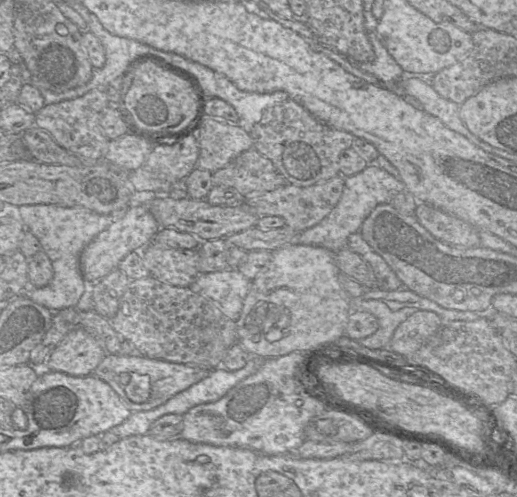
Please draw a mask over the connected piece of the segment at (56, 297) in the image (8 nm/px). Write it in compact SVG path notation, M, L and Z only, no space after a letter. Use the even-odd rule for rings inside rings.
M32 204L19 206L23 225L40 241L43 251L53 266L53 278L44 287L30 287L24 294L35 303L52 312L74 308L88 284L80 270L80 256L84 248L103 230L111 225L116 216L99 214L82 206L64 207L54 204Z

